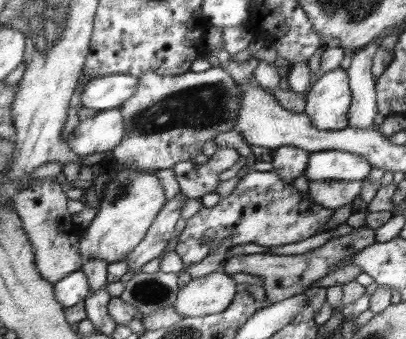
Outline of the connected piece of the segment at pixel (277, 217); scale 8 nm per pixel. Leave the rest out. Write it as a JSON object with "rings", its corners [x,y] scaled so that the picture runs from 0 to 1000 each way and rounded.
{"rings":[[[616,501],[559,581],[542,581],[534,605],[520,614],[498,608],[483,634],[461,646],[458,667],[441,696],[431,743],[446,755],[461,785],[500,767],[505,755],[517,749],[522,732],[537,729],[554,705],[567,708],[567,726],[613,720],[613,714],[655,729],[702,726],[704,720],[751,708],[778,684],[788,684],[820,628],[818,614],[800,614],[764,578],[744,581],[722,540],[690,528],[677,504]]]}

